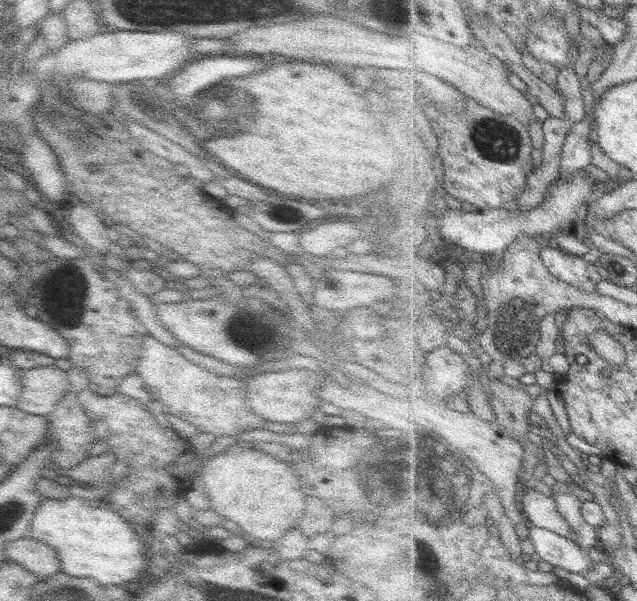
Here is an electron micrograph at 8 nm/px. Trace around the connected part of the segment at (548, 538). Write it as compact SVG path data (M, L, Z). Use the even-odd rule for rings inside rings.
M529 523L528 526L530 529L528 538L531 539L536 553L544 561L572 573L584 575L596 565L590 557L590 551L583 549L574 539Z

